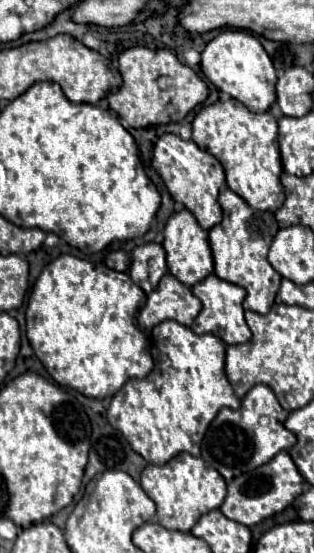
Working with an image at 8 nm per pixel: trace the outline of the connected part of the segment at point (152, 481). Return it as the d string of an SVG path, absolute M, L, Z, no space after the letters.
M180 453L162 467L148 465L142 471L140 483L142 489L158 507L156 521L166 529L174 529L174 531L190 531L204 513L218 509L226 497L224 477L214 467L210 467L204 459L194 457L190 453Z

